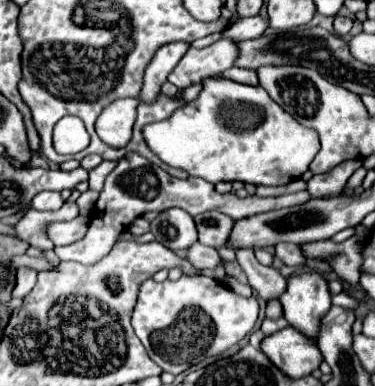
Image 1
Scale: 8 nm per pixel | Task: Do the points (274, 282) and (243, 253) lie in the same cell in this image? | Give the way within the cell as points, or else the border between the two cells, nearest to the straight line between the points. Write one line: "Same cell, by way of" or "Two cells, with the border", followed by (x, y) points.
Same cell, by way of (263, 287)

